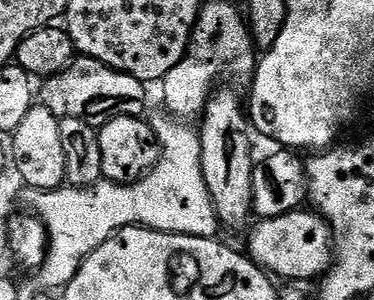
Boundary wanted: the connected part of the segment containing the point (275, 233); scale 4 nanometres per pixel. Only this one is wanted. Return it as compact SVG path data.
M304 211L287 212L269 220L261 219L259 221L260 225L248 236L247 255L255 264L260 265L265 272L271 274L273 277L281 276L284 280L314 279L313 281L315 281L317 278L323 277L324 273L334 263L334 237L332 235L332 228L325 222L323 216L317 214L315 211Z

